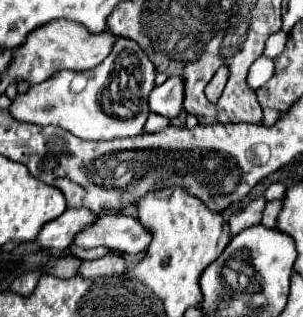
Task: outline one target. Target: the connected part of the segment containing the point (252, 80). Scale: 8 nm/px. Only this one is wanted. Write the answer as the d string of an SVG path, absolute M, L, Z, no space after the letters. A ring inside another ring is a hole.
M261 56L257 62L251 64L249 68L249 76L247 76L247 82L253 90L257 90L259 86L265 84L265 80L269 80L273 76L273 60Z

